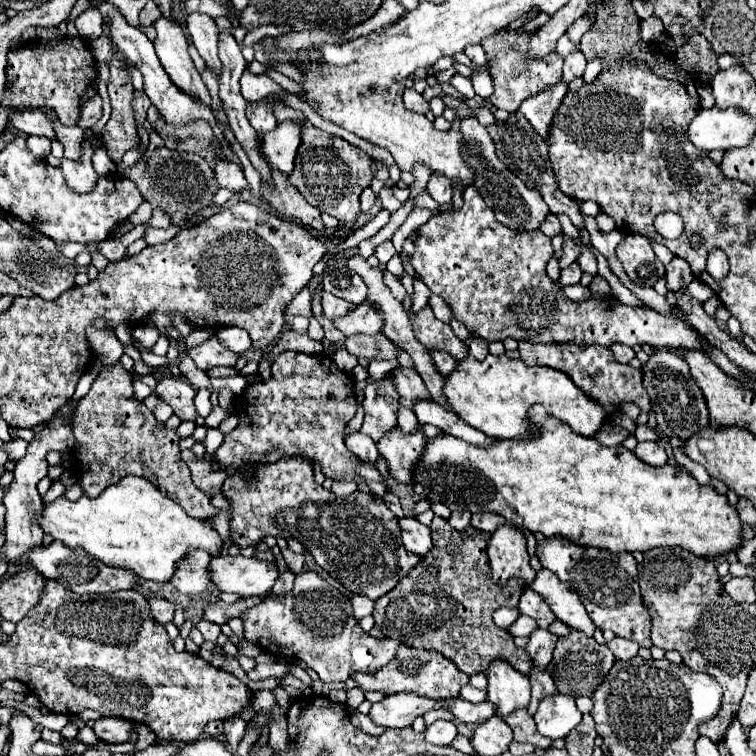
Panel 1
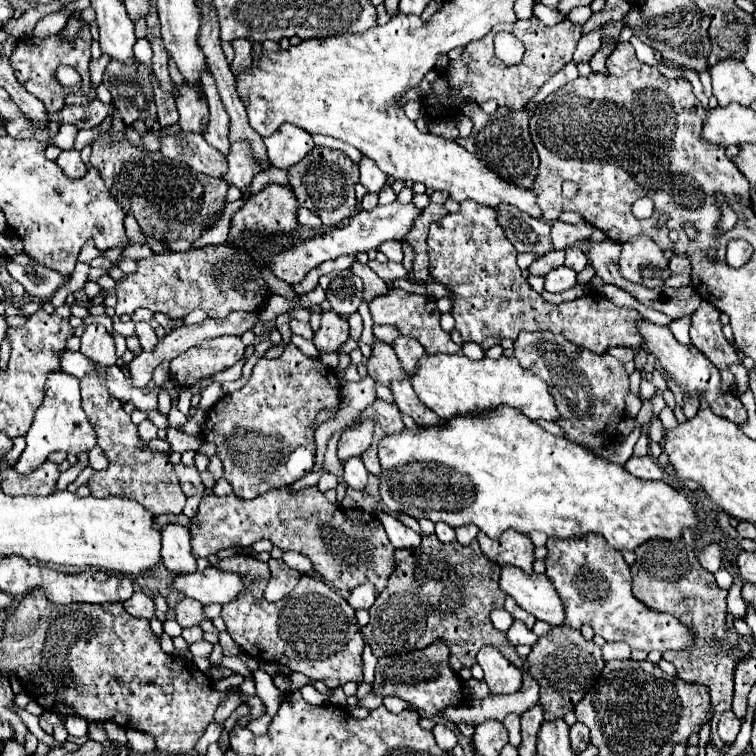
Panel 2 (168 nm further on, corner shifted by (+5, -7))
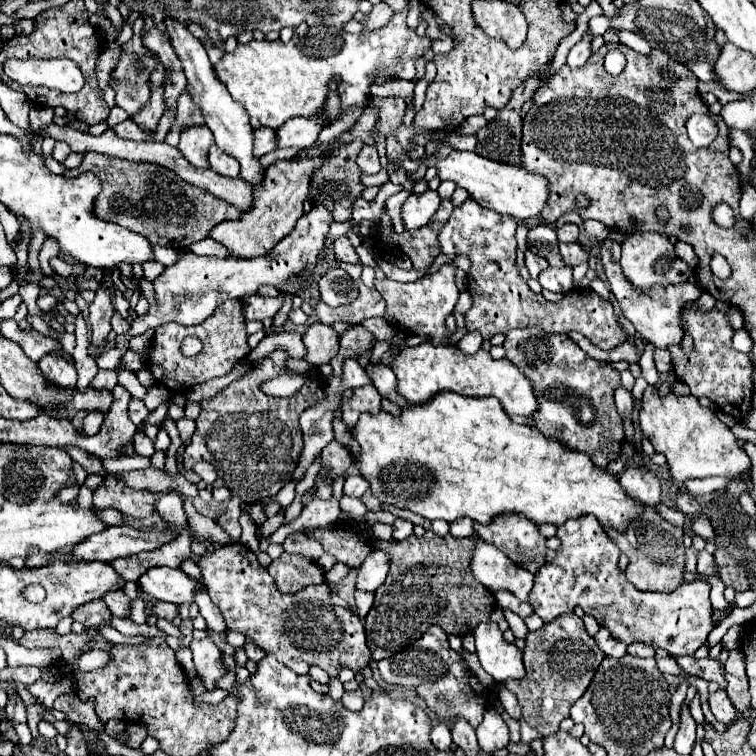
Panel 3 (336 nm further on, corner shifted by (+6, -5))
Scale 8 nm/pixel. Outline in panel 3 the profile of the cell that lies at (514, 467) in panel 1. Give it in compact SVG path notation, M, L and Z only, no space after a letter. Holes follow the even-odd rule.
M441 392L423 406L405 408L399 418L387 412L375 416L363 414L351 434L361 444L359 468L371 492L383 504L407 508L429 520L445 520L451 524L457 518L469 516L487 526L493 518L511 512L529 518L537 526L561 526L569 518L593 514L603 528L627 530L631 520L645 512L645 504L633 502L607 468L593 466L585 454L569 450L569 446L555 438L543 436L537 428L515 424L493 396L465 398L453 392Z

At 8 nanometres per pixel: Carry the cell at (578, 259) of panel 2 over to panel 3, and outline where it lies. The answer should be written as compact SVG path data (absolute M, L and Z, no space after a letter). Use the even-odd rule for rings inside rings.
M559 242L559 252L563 256L563 262L565 266L579 266L579 264L587 264L589 260L589 254L585 252L585 248L575 242L575 244L565 244L565 242Z

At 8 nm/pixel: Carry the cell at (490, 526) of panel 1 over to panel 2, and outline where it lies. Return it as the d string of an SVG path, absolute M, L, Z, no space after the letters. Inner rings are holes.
M468 524L468 526L458 526L456 528L456 540L460 544L470 544L478 534L478 528L474 528L474 524Z

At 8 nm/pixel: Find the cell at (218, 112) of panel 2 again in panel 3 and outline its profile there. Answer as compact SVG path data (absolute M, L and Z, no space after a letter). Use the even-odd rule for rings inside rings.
M213 144L211 150L209 150L209 164L221 176L229 176L229 178L237 178L239 176L237 160L233 156L227 156L217 144Z

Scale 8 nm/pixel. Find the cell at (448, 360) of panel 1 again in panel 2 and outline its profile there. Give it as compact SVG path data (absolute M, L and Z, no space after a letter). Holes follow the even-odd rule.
M398 336L396 342L392 344L404 372L410 376L410 372L414 372L414 362L420 360L420 356L424 354L424 348L420 346L418 340L408 338L408 336Z

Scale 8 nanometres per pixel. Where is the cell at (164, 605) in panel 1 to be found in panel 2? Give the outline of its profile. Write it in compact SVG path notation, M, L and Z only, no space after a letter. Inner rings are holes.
M140 590L134 592L134 596L130 596L130 600L122 602L122 606L128 614L138 616L138 618L148 618L150 620L154 616L154 602L150 600L148 594L144 594Z

